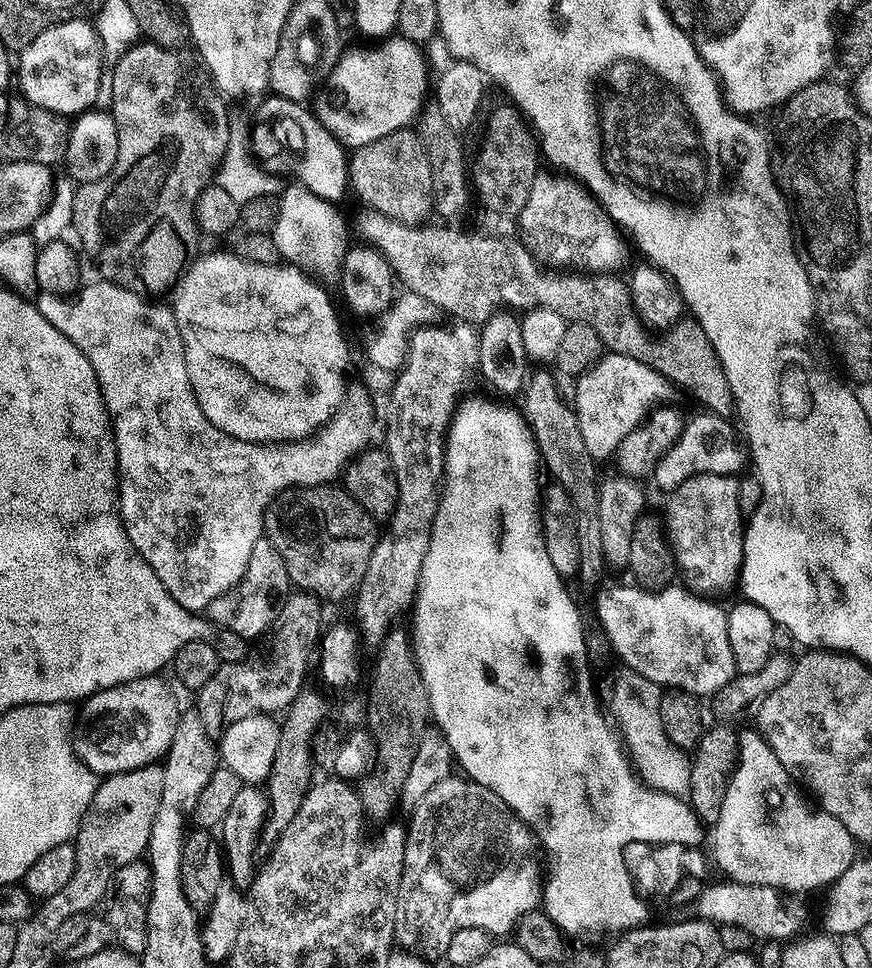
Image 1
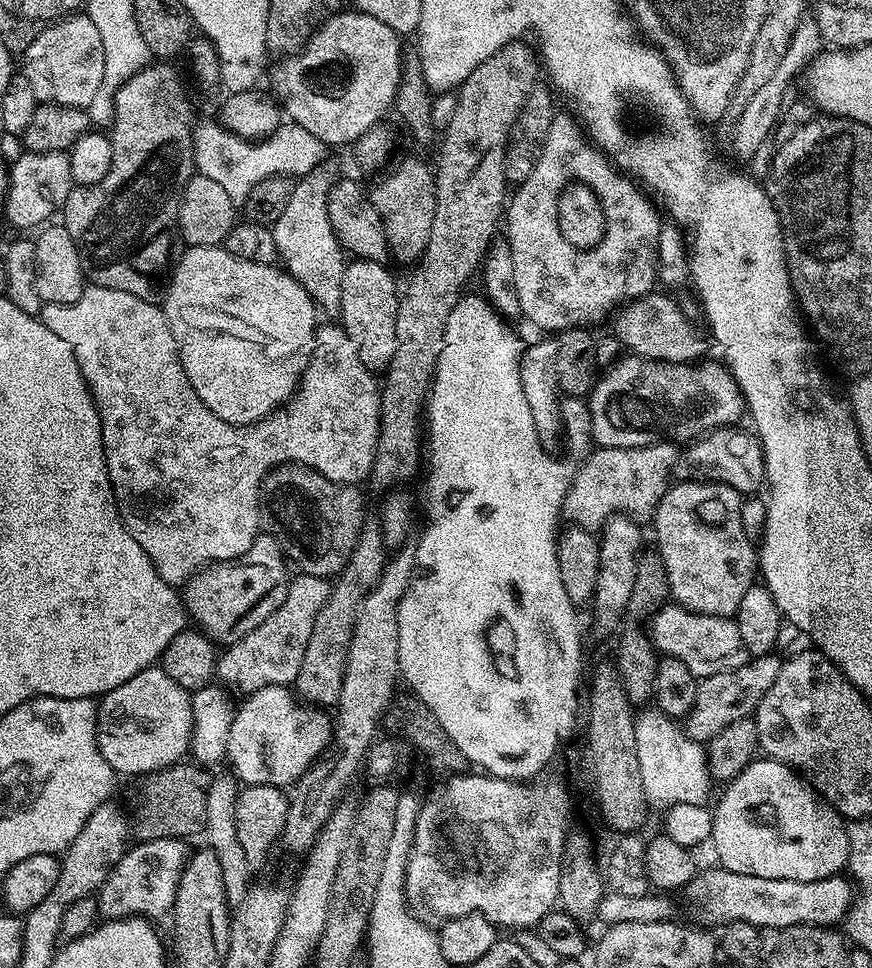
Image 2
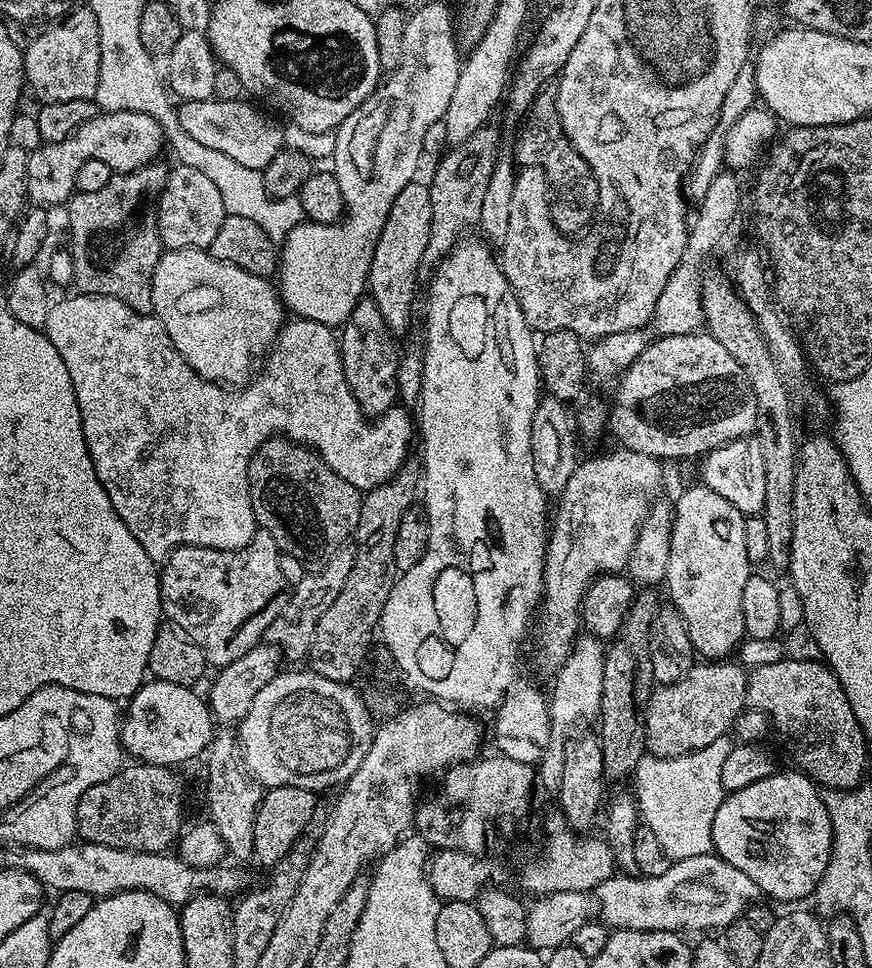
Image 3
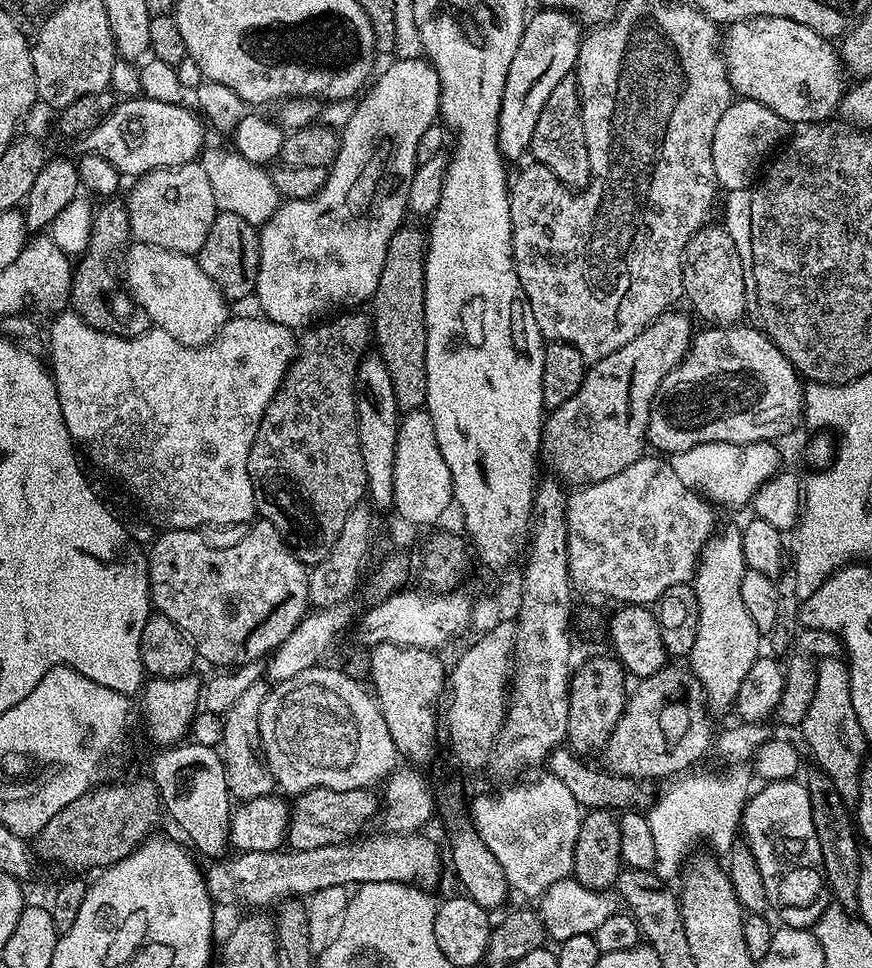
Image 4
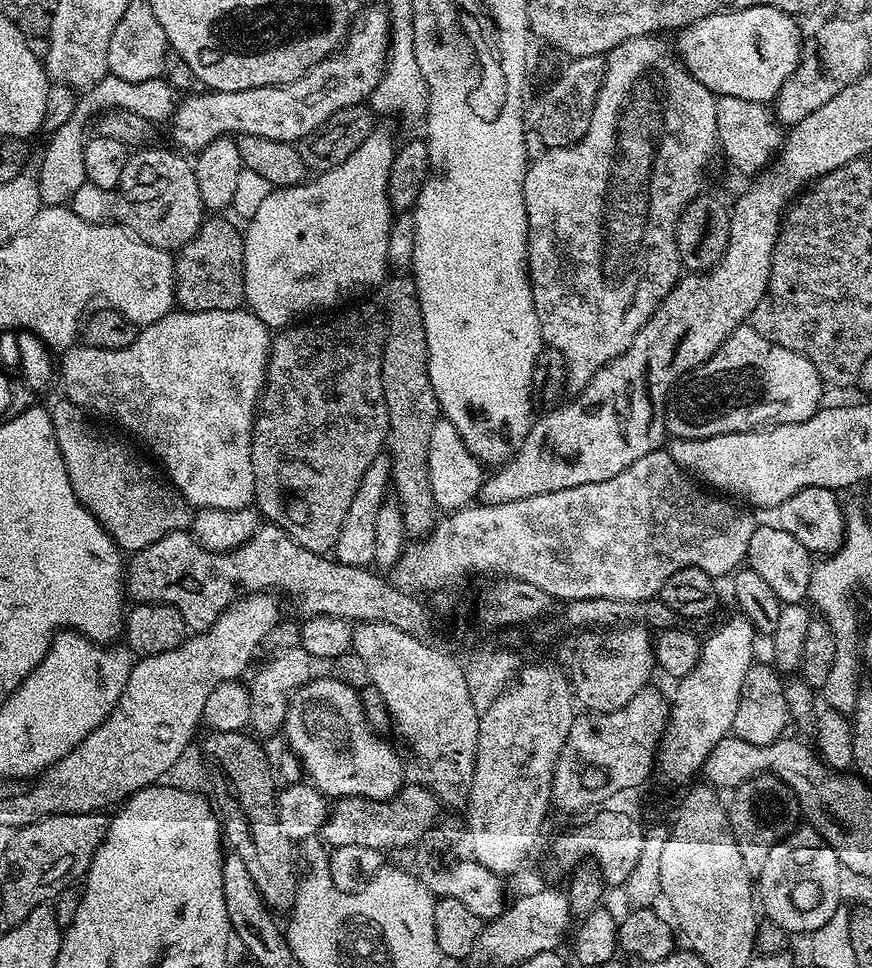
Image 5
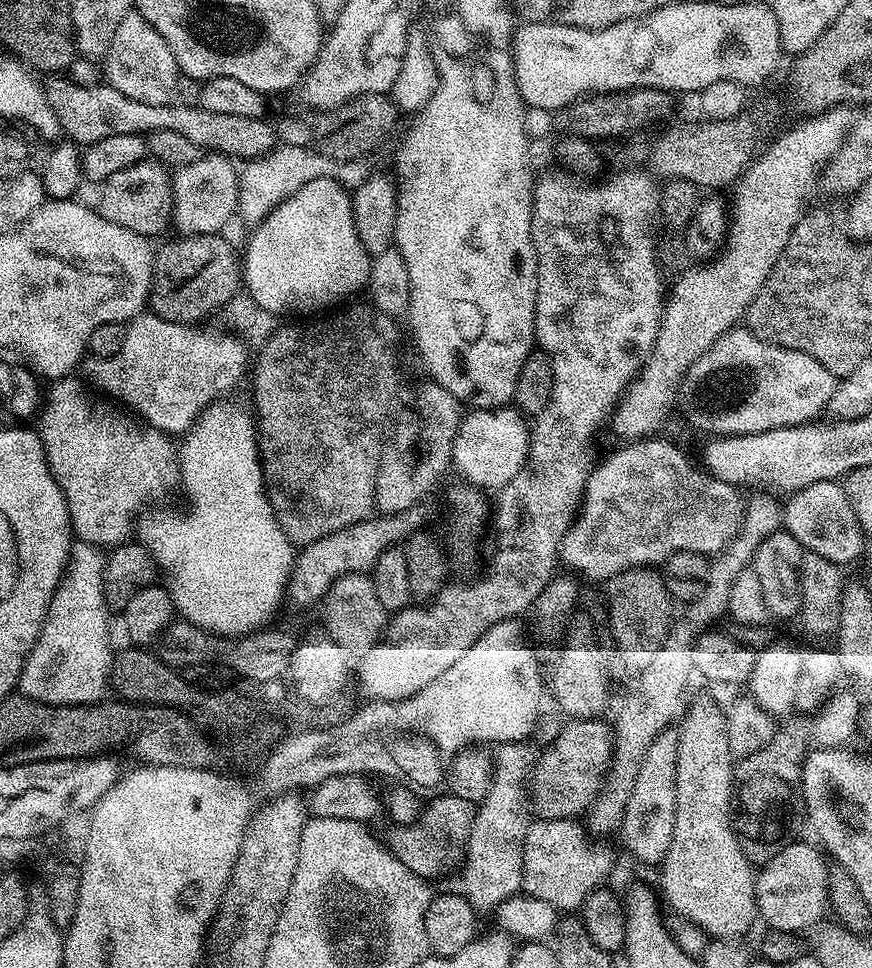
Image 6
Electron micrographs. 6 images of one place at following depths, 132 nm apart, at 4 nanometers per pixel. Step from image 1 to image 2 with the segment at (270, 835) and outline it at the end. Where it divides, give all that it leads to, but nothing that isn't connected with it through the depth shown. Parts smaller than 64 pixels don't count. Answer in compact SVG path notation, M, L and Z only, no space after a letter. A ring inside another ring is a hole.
M365 523L364 530L354 546L354 554L350 554L346 566L340 571L339 576L335 577L326 606L318 610L314 634L310 634L310 642L306 642L306 658L302 658L302 670L298 670L298 678L294 685L295 695L305 705L339 705L356 615L360 603L366 598L366 594L370 594L370 590L378 582L382 570L388 564L389 555L389 549L384 547L379 523Z

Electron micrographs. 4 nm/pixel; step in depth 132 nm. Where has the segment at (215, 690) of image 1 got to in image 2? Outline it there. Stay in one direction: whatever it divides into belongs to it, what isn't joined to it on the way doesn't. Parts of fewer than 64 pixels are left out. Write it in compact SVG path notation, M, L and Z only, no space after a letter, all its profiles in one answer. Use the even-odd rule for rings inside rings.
M323 576L299 579L289 583L282 606L278 606L278 610L274 610L274 614L270 614L262 626L250 630L250 634L235 640L219 653L215 679L225 689L247 694L266 686L288 688L295 685L298 670L302 670L302 658L306 658L306 642L310 642L310 634L314 634L318 610L326 606L330 591L329 581Z

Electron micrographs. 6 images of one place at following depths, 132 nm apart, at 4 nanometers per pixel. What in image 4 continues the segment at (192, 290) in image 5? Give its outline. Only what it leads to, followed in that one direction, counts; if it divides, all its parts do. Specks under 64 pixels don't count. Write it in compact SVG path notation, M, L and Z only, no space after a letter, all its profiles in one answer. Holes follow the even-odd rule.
M217 211L214 226L210 226L206 242L202 242L198 259L202 270L206 270L206 278L218 286L225 300L235 302L244 300L247 296L249 299L256 290L260 261L260 234L257 225L246 222L246 218L238 218L238 214Z

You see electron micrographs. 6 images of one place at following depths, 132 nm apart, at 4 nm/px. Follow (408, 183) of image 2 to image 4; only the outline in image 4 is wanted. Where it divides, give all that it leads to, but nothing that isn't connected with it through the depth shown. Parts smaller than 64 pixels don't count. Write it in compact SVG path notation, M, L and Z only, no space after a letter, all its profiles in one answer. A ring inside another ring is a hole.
M405 223L386 246L382 278L370 301L374 344L394 385L394 398L401 410L416 410L426 398L426 318L424 317L424 259L428 253L425 229Z

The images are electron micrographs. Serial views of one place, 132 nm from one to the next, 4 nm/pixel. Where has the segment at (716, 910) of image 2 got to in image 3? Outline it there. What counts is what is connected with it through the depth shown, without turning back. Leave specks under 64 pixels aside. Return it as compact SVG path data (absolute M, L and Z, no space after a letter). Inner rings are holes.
M707 852L698 854L698 858L671 861L666 874L612 875L595 889L594 895L603 923L613 929L708 934L711 928L723 930L741 919L762 893L738 866L730 866L721 856Z

